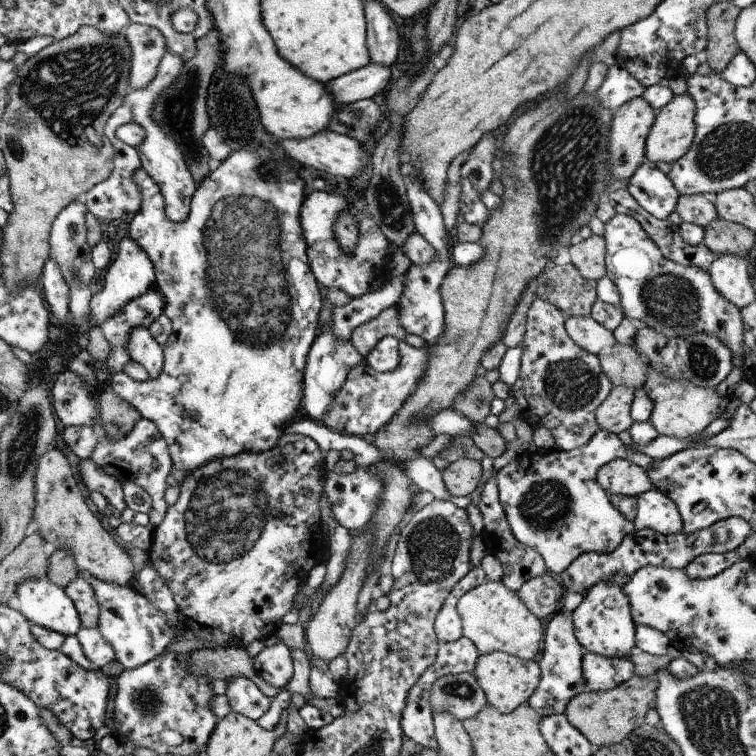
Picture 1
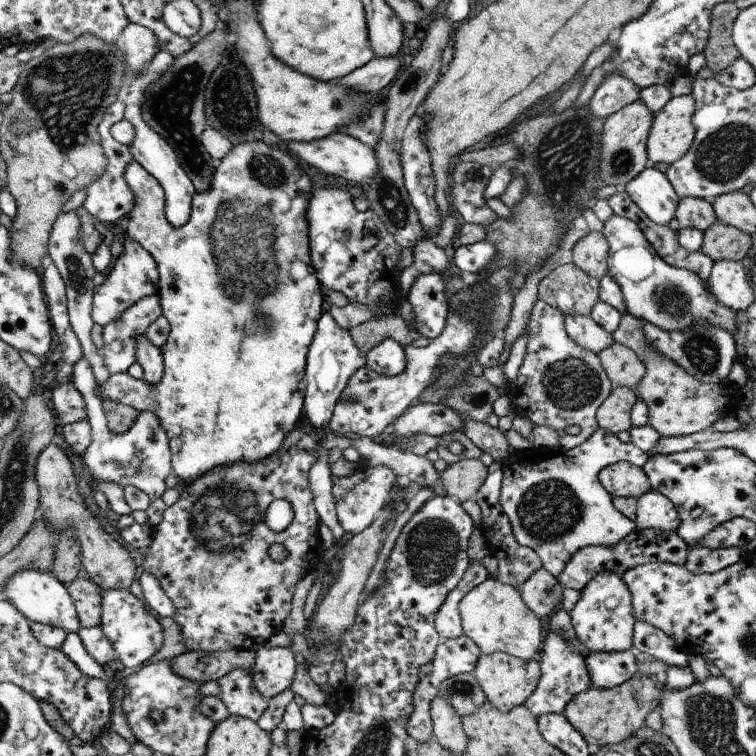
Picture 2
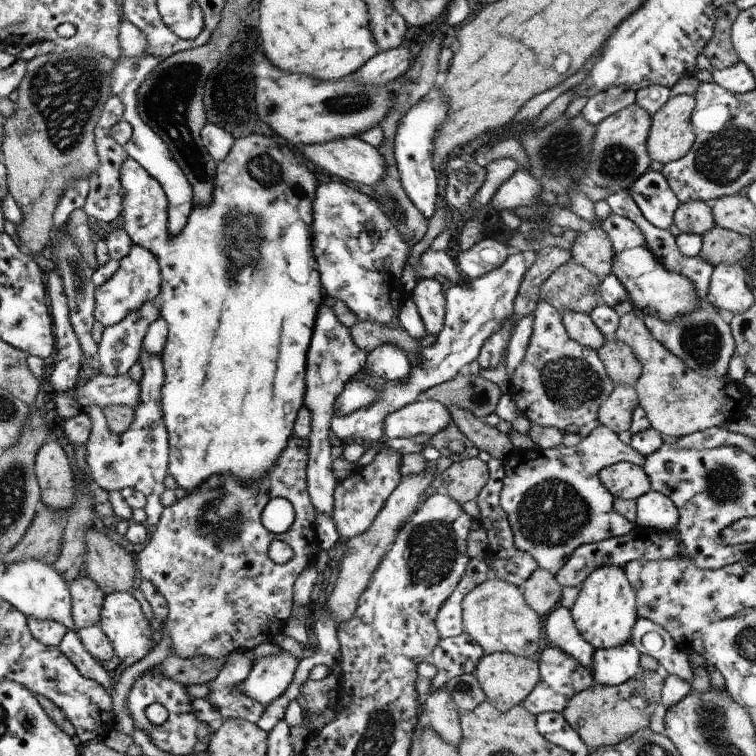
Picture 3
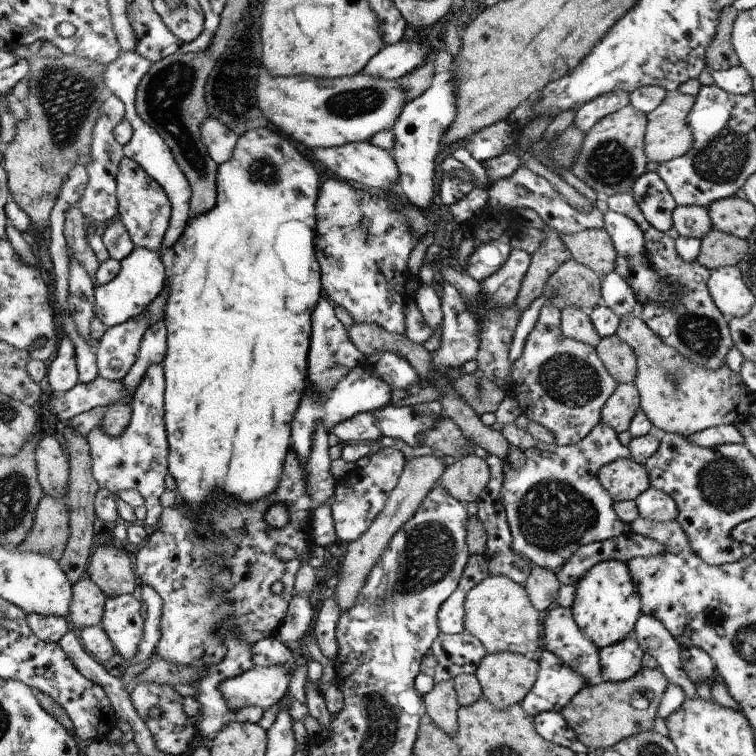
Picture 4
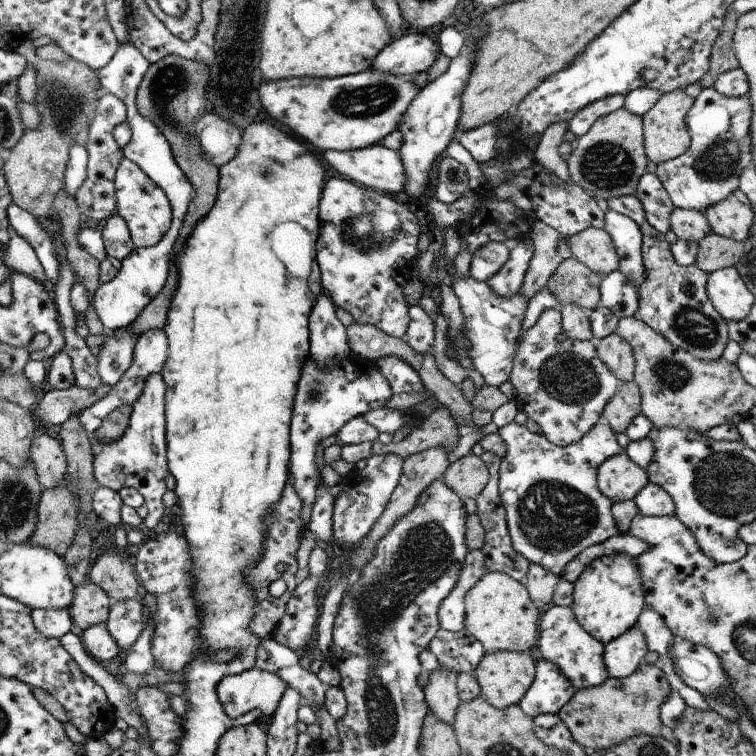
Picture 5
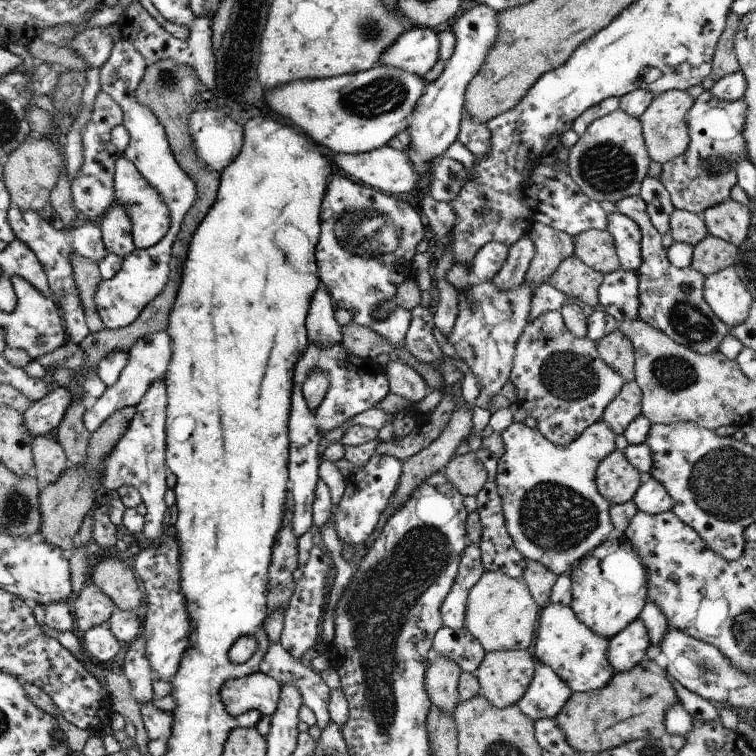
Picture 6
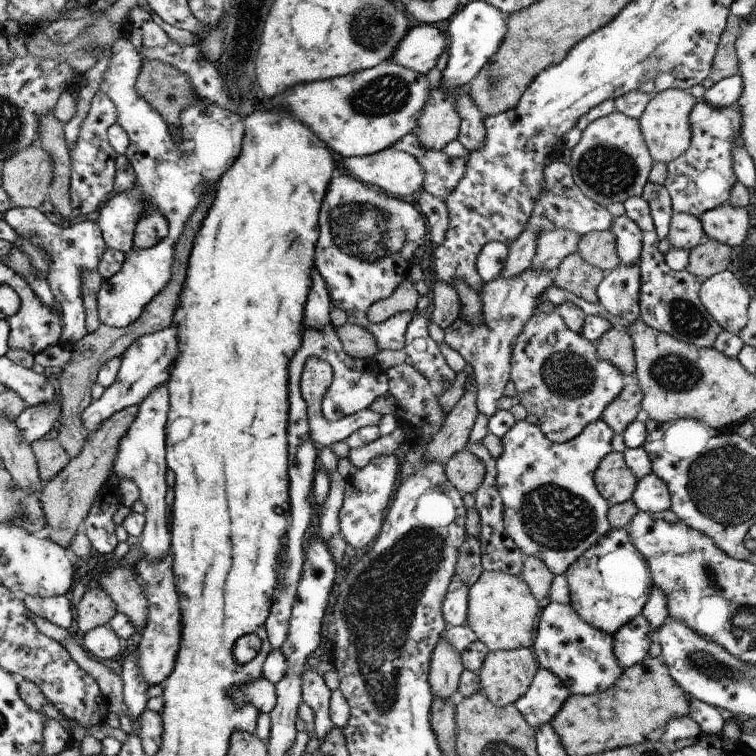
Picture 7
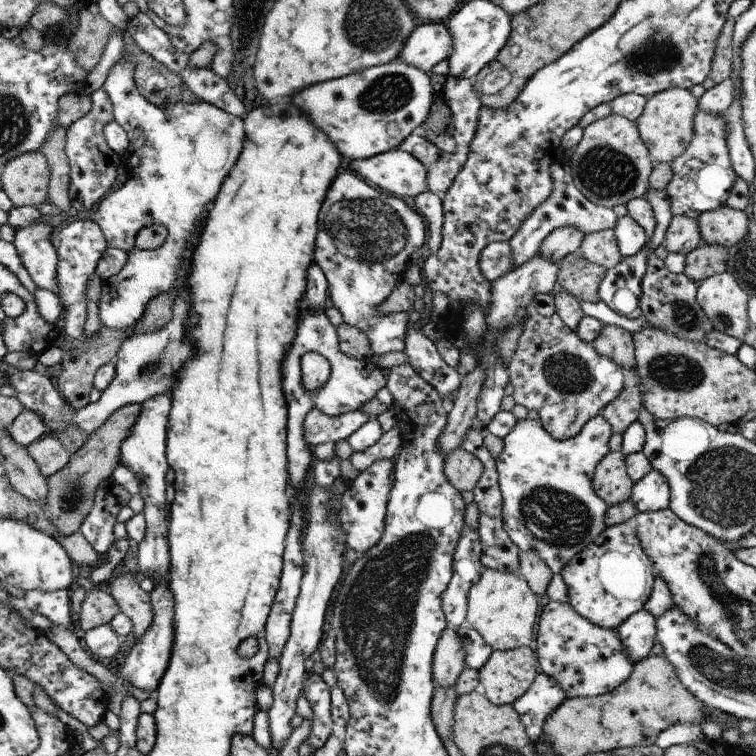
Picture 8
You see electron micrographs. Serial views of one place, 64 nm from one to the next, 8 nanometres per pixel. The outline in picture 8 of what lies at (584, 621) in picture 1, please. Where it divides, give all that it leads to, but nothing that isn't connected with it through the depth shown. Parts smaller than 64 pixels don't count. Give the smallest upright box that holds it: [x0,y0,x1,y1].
[560,517,656,629]

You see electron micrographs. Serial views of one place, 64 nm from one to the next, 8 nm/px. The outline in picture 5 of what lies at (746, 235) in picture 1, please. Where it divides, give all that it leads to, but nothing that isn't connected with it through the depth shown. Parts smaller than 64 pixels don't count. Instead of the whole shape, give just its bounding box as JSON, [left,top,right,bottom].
[695,232,744,274]

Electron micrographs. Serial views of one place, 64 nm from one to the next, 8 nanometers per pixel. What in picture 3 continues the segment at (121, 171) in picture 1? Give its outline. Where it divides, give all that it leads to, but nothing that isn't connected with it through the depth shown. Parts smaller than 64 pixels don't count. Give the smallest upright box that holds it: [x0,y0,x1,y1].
[82,95,129,222]

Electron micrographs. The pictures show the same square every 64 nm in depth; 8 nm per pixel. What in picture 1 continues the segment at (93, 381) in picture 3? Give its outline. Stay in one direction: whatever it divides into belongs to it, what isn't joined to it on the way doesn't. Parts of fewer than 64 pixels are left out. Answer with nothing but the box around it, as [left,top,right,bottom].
[109,146,325,476]

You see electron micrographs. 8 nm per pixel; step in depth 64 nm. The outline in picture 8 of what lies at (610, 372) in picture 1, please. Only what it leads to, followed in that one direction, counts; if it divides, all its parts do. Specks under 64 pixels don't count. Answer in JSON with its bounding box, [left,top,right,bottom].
[592,325,635,370]

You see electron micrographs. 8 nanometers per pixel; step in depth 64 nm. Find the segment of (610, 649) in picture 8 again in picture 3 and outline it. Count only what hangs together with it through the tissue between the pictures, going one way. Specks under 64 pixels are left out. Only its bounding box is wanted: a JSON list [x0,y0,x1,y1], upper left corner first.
[544,607,595,672]

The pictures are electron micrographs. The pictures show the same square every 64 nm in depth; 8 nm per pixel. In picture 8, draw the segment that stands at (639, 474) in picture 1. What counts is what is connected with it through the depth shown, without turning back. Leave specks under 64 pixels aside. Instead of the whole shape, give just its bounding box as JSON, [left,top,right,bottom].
[594,451,635,506]

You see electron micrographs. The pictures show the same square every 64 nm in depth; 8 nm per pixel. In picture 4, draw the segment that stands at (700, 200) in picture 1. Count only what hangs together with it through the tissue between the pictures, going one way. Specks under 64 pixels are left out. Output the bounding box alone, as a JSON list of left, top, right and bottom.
[673,205,714,239]

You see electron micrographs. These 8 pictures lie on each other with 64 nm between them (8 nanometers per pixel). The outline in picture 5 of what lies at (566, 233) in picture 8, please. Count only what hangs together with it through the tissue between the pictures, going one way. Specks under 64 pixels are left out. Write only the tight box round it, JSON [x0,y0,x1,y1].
[519,220,573,300]

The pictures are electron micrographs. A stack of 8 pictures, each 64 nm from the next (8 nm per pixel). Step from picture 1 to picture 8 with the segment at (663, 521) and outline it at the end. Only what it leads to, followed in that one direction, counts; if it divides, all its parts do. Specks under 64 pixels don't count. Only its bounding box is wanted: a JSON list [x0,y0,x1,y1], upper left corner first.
[630,469,669,512]

